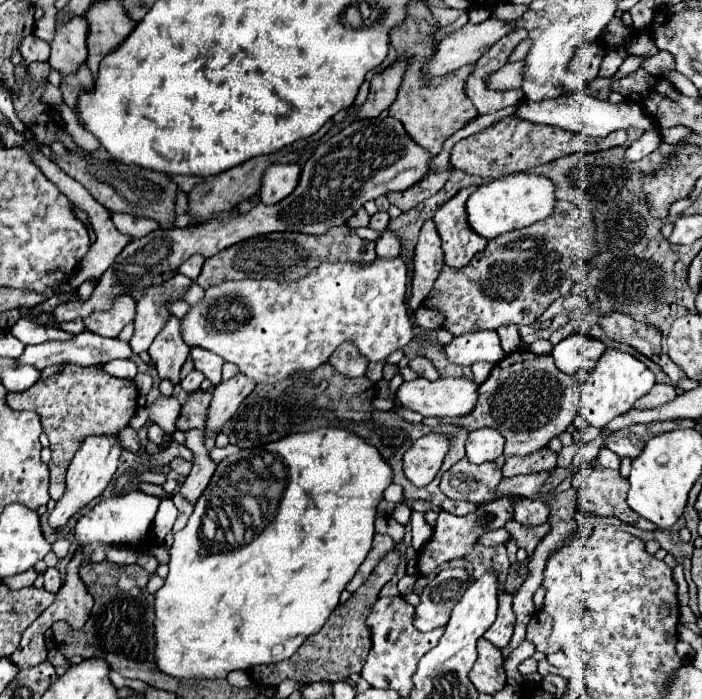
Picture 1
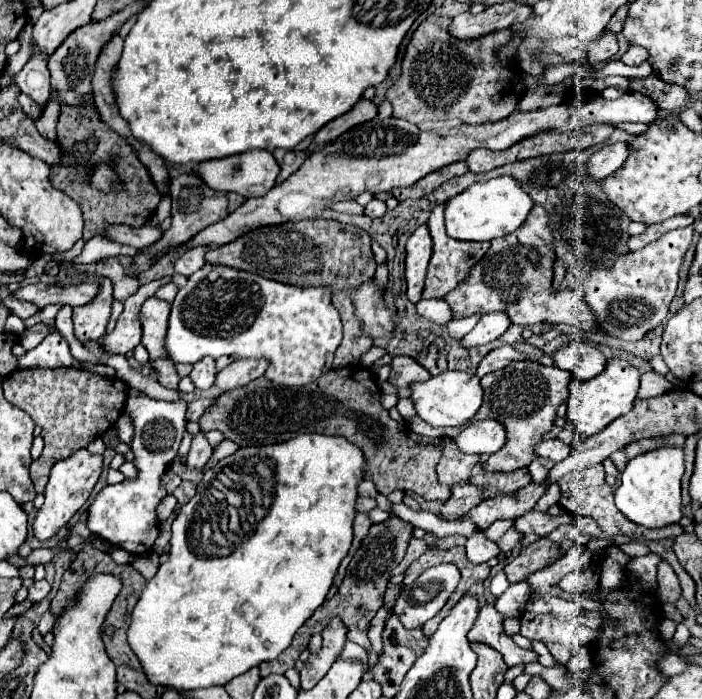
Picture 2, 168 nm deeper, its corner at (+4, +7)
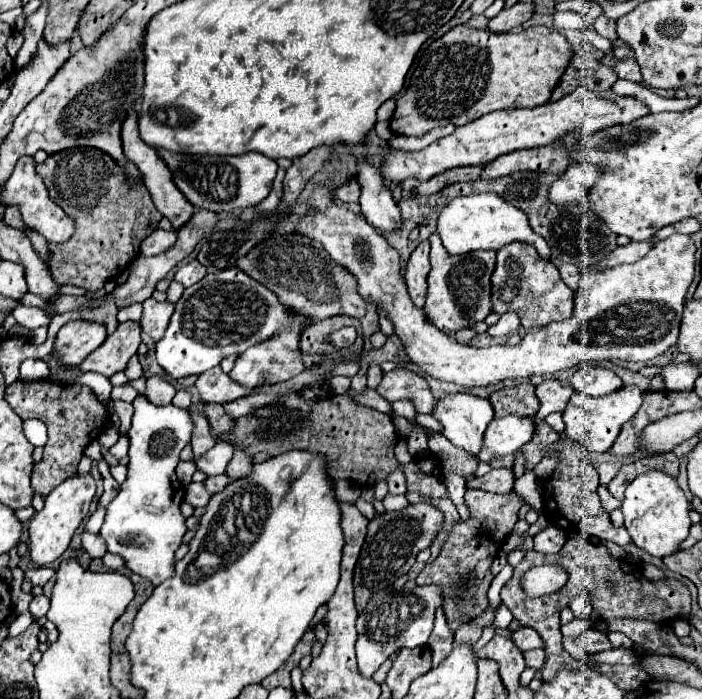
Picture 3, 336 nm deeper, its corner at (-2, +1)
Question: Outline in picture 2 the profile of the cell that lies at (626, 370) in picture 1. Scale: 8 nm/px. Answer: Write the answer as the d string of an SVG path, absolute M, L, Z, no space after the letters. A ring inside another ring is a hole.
M621 358L609 360L605 370L601 374L597 374L595 378L587 380L587 382L573 380L571 386L569 386L571 392L569 392L569 398L567 398L569 420L577 426L577 430L583 436L597 434L609 422L627 414L633 408L633 400L635 400L637 390L639 390L639 380L641 380L639 370L633 364L629 364L627 360L621 360Z

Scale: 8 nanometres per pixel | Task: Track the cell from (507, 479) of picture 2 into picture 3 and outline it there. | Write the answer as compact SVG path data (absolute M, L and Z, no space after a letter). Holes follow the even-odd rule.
M467 490L465 504L467 508L471 506L469 520L459 520L451 528L439 556L431 564L425 564L417 576L419 586L437 584L443 590L443 610L451 630L457 630L461 624L479 618L489 606L487 590L495 578L491 574L491 564L499 554L503 540L511 534L517 522L517 512L525 502L515 492L491 494L483 490Z

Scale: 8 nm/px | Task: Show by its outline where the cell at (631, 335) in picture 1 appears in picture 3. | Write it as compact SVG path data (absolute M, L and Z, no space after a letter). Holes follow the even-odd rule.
M513 242L497 250L497 266L491 284L493 284L491 292L493 310L497 314L515 310L521 316L521 326L525 328L541 328L551 322L567 320L573 314L575 294L563 284L559 270L549 260L541 258L531 244Z

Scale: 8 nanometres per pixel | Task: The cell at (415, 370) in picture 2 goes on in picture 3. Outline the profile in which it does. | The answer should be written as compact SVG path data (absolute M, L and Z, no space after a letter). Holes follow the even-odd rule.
M395 368L391 372L385 372L381 384L375 390L389 402L411 398L417 412L421 414L431 414L431 410L435 410L437 400L429 392L427 382L407 368Z

